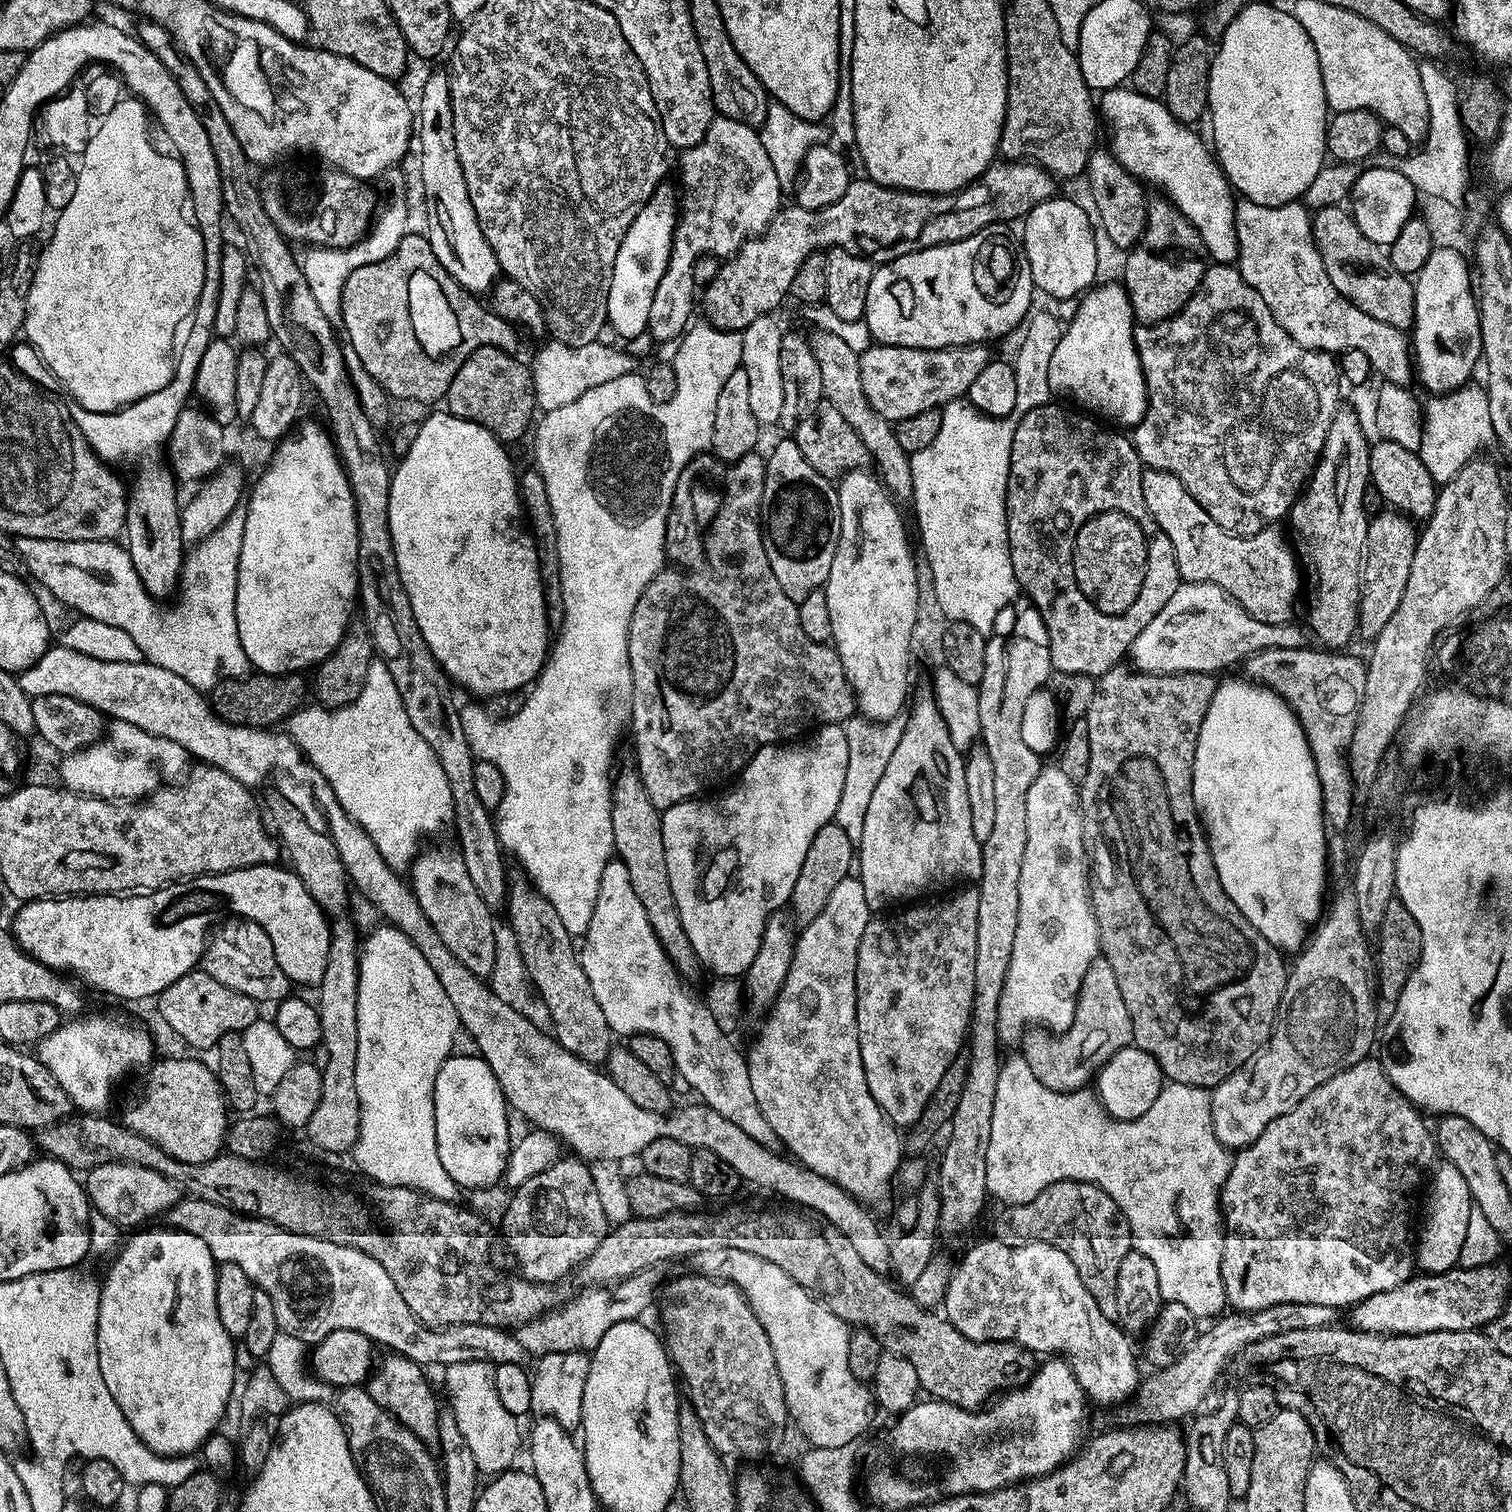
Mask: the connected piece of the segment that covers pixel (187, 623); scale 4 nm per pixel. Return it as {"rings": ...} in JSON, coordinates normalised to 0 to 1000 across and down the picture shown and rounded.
{"rings":[[[157,337],[153,339],[151,343],[140,353],[139,353],[136,357],[133,358],[132,360],[130,360],[122,367],[122,368],[122,374],[119,376],[119,385],[118,387],[118,395],[119,394],[119,397],[117,398],[114,402],[105,402],[104,397],[97,391],[97,390],[94,388],[94,385],[89,382],[89,379],[87,378],[87,372],[86,372],[86,366],[85,366],[84,362],[81,359],[77,358],[77,357],[34,357],[33,356],[17,356],[17,354],[10,355],[9,357],[9,365],[11,368],[15,371],[15,373],[17,373],[19,375],[19,378],[22,381],[22,383],[24,384],[25,386],[27,386],[28,388],[30,389],[30,391],[32,392],[33,394],[35,394],[37,397],[40,397],[42,399],[46,399],[48,402],[51,402],[52,407],[54,408],[58,408],[60,409],[64,409],[65,411],[69,411],[72,414],[77,414],[80,417],[83,417],[85,419],[86,419],[87,422],[89,422],[89,425],[93,430],[93,433],[95,436],[97,437],[99,439],[104,439],[104,440],[107,440],[110,443],[112,443],[112,446],[118,446],[120,448],[123,448],[123,451],[126,451],[126,454],[128,454],[129,455],[132,455],[133,456],[139,456],[143,452],[146,450],[155,450],[159,448],[161,448],[162,445],[165,444],[165,440],[164,438],[164,436],[163,435],[163,430],[160,430],[160,427],[159,427],[159,423],[157,422],[157,409],[156,408],[156,386],[157,385],[157,372],[159,371],[159,364],[160,364],[160,353],[163,351],[163,343],[161,342],[161,339]]]}

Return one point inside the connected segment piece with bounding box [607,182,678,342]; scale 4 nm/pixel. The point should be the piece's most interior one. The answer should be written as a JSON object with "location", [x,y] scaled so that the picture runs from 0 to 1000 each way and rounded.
{"location":[425,169]}

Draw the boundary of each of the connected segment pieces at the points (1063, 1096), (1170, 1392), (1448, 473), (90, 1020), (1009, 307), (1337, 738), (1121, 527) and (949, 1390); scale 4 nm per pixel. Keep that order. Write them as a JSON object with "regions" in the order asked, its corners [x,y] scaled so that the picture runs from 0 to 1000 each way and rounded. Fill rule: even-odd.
{"regions":[[[[672,697],[667,701],[666,699],[660,710],[660,721],[657,724],[657,742],[655,742],[655,761],[652,761],[652,784],[654,792],[657,794],[658,793],[662,794],[661,796],[664,798],[678,796],[687,792],[687,790],[689,790],[689,787],[692,787],[692,784],[697,784],[697,782],[715,780],[719,783],[725,783],[729,787],[731,787],[731,790],[734,790],[734,792],[737,792],[737,795],[742,800],[749,814],[749,826],[758,829],[758,832],[761,832],[761,835],[763,835],[763,841],[766,843],[768,858],[772,861],[782,861],[782,864],[784,864],[784,866],[787,866],[787,869],[790,869],[792,872],[806,871],[811,865],[808,843],[807,842],[808,827],[810,826],[807,788],[810,786],[810,782],[815,773],[815,763],[810,759],[808,755],[806,755],[806,750],[803,750],[803,742],[800,739],[801,728],[802,723],[800,720],[793,720],[789,717],[772,716],[766,724],[766,726],[763,726],[763,731],[761,731],[761,734],[758,734],[758,737],[749,741],[736,741],[722,722],[698,722],[694,721],[692,718],[689,718],[689,716],[687,716],[687,713],[684,713],[684,708],[681,708],[681,705],[676,697]]],[[[853,861],[840,864],[834,868],[810,869],[802,872],[799,879],[794,880],[789,888],[773,905],[763,907],[763,910],[757,909],[750,921],[750,927],[740,932],[745,942],[770,943],[773,940],[780,940],[782,937],[788,937],[794,933],[794,928],[799,923],[799,920],[804,915],[810,901],[814,897],[819,897],[823,892],[833,886],[839,886],[853,880],[866,880],[877,878],[884,875],[884,866],[866,861]]],[[[970,254],[957,261],[946,261],[941,267],[941,285],[938,301],[951,320],[958,318],[967,308],[981,300],[979,298],[989,294],[984,260],[979,255],[975,255]]],[[[58,671],[46,674],[46,677],[40,677],[36,684],[23,691],[22,698],[38,714],[38,718],[44,721],[54,736],[66,737],[73,729],[74,722],[81,712],[87,712],[101,703],[101,685],[90,677],[81,677],[77,672]]],[[[656,148],[653,151],[647,152],[642,157],[636,157],[634,160],[628,160],[623,163],[618,163],[612,165],[607,165],[604,168],[599,168],[597,171],[591,171],[588,175],[581,175],[577,179],[575,184],[575,192],[573,194],[573,205],[571,206],[571,214],[574,214],[574,220],[580,228],[588,228],[589,229],[597,229],[597,230],[630,230],[637,228],[651,228],[653,225],[659,225],[661,222],[667,222],[672,216],[674,218],[678,214],[683,201],[683,179],[680,175],[677,166],[664,154],[664,148]]],[[[870,428],[861,429],[841,429],[835,430],[822,437],[822,446],[829,452],[835,452],[837,455],[843,456],[853,466],[860,476],[865,493],[869,501],[869,507],[872,512],[872,517],[874,522],[874,536],[876,544],[879,548],[887,552],[891,551],[892,544],[894,542],[894,511],[892,509],[892,491],[897,479],[897,473],[901,464],[901,459],[903,454],[903,439],[897,434],[886,434],[886,431],[871,430]]],[[[730,338],[722,341],[711,354],[711,360],[709,362],[709,376],[711,384],[716,394],[724,401],[724,402],[732,407],[739,407],[747,402],[747,400],[753,394],[757,384],[758,372],[759,371],[759,356],[753,345],[742,340],[741,338]],[[724,357],[733,357],[733,361],[727,364],[724,362]]],[[[492,799],[466,801],[444,802],[432,807],[417,806],[418,807],[411,808],[408,812],[407,810],[400,816],[398,821],[396,821],[396,827],[393,827],[393,829],[390,829],[390,832],[388,832],[384,837],[382,845],[384,844],[384,848],[386,849],[384,850],[408,849],[409,847],[413,847],[423,841],[433,839],[433,836],[437,836],[438,833],[444,833],[446,831],[457,832],[464,827],[478,827],[478,824],[483,824],[485,827],[493,827],[493,829],[501,829],[501,832],[507,835],[512,835],[512,837],[520,840],[520,843],[522,843],[522,845],[525,845],[528,851],[530,851],[536,857],[544,860],[550,868],[554,869],[554,872],[557,872],[559,876],[563,878],[575,880],[578,885],[581,885],[585,894],[591,894],[592,897],[599,898],[599,901],[604,903],[610,921],[616,925],[646,933],[659,921],[680,915],[685,907],[685,896],[675,889],[669,886],[653,886],[647,888],[644,886],[639,885],[626,871],[620,870],[621,868],[617,866],[607,864],[600,854],[596,853],[589,846],[587,847],[587,843],[579,841],[573,835],[570,835],[570,831],[565,827],[564,822],[552,812],[537,812],[536,808],[531,807],[524,802],[519,802],[515,804],[513,802],[494,802]]]]}

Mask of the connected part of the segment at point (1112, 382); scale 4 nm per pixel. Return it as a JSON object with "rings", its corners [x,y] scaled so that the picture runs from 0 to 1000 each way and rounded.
{"rings":[[[728,187],[720,190],[719,193],[716,194],[716,195],[714,196],[713,200],[714,200],[714,202],[712,202],[712,207],[709,209],[709,212],[708,212],[707,214],[706,212],[705,216],[702,219],[700,229],[697,229],[697,234],[694,234],[694,253],[693,255],[696,259],[696,262],[698,263],[701,263],[700,262],[707,262],[707,263],[710,265],[708,267],[711,268],[712,271],[716,271],[720,274],[726,274],[725,272],[728,272],[728,274],[731,275],[731,276],[729,276],[731,278],[736,278],[736,279],[733,279],[735,279],[736,281],[741,280],[741,282],[738,282],[740,282],[741,284],[744,283],[743,284],[748,284],[753,280],[755,276],[757,276],[757,271],[759,271],[759,259],[757,255],[757,246],[754,244],[754,237],[753,237],[753,233],[751,231],[750,210],[749,208],[749,203],[746,199],[746,193],[743,190],[743,187],[738,187],[738,188],[729,188],[729,187]]]}

